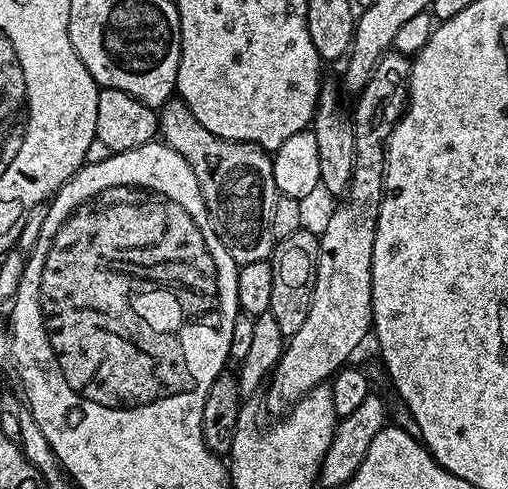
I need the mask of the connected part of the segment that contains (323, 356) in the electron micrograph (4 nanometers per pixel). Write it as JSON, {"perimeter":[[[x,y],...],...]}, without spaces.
{"perimeter":[[[389,51],[377,63],[369,83],[365,83],[362,92],[357,95],[359,101],[353,113],[355,135],[355,158],[352,165],[352,179],[348,184],[343,205],[331,213],[323,233],[318,234],[317,279],[313,287],[313,303],[309,303],[309,316],[305,324],[283,346],[283,354],[275,371],[269,379],[267,389],[267,409],[275,415],[286,415],[309,391],[313,391],[348,364],[347,361],[359,349],[373,329],[371,319],[371,264],[373,263],[373,239],[377,231],[379,208],[383,202],[383,176],[387,174],[387,141],[395,130],[395,124],[405,112],[409,96],[412,58],[406,53]]]}

